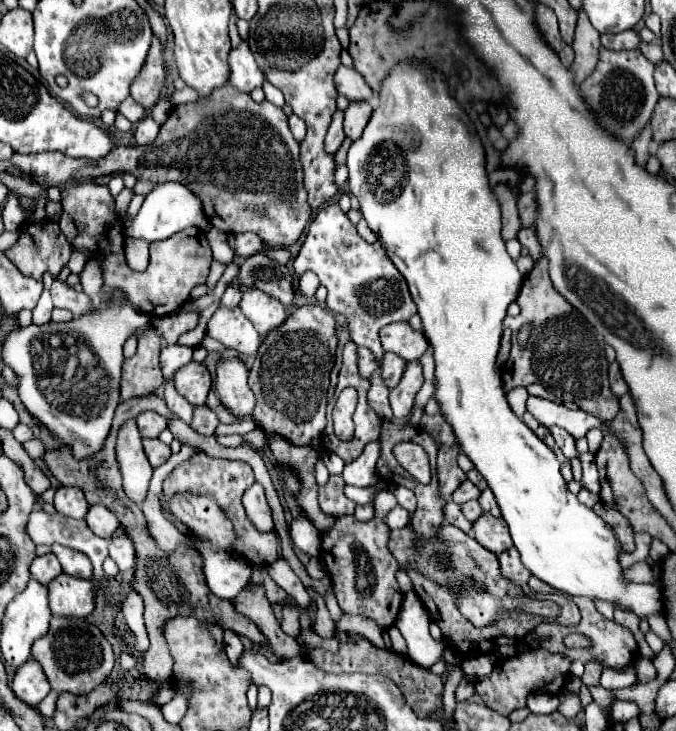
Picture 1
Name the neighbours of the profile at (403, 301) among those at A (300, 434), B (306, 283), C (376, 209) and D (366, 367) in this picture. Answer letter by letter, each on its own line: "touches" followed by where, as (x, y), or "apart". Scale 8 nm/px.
A: touches (327, 309)
B: touches (313, 272)
C: touches (400, 273)
D: touches (371, 353)

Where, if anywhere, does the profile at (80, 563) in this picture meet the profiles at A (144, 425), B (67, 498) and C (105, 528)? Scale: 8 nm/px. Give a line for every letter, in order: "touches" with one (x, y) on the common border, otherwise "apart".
A: apart
B: apart
C: apart

